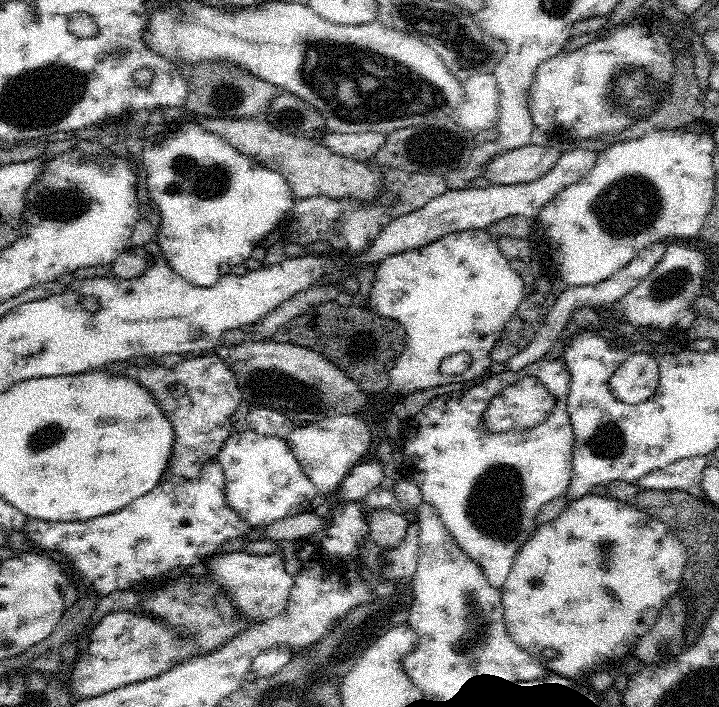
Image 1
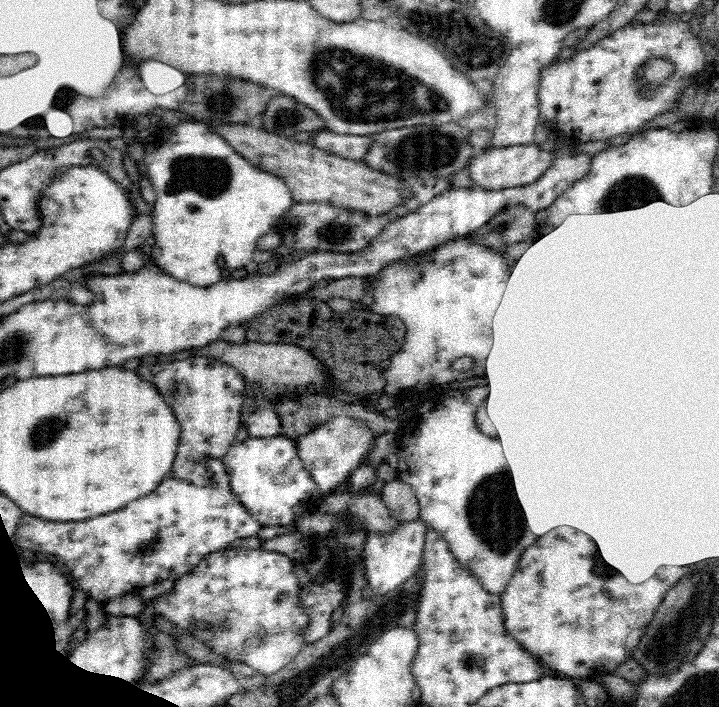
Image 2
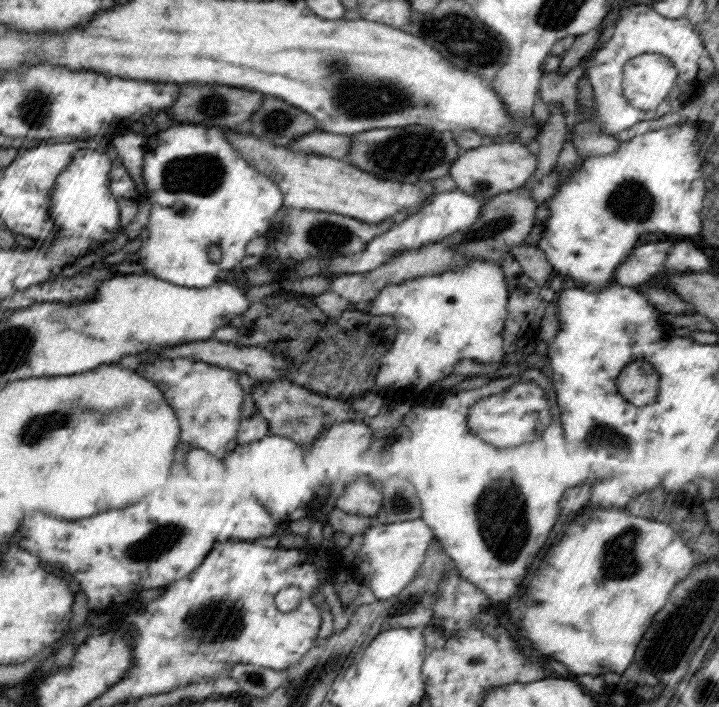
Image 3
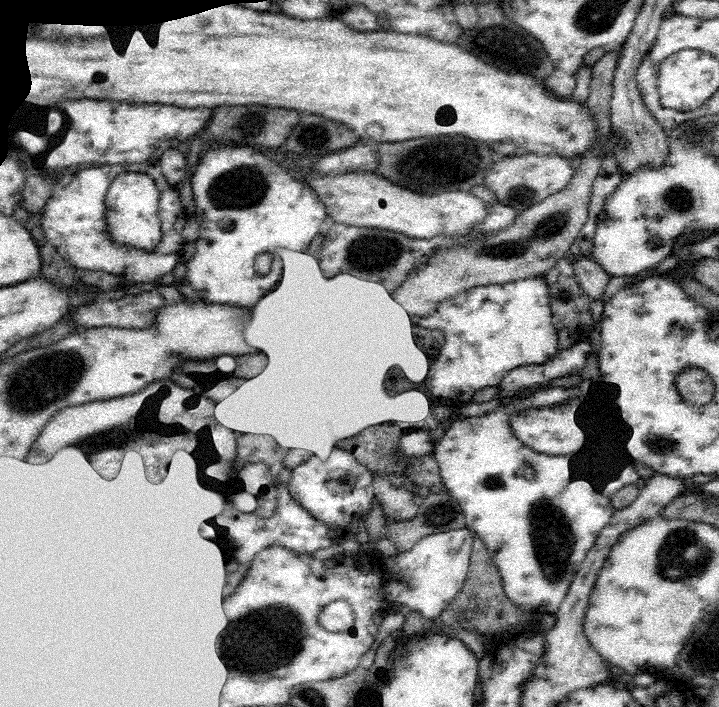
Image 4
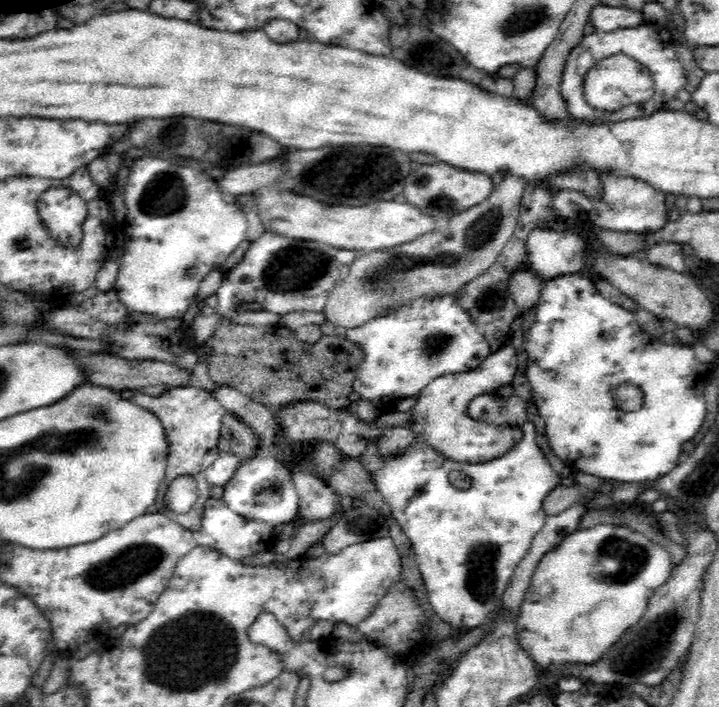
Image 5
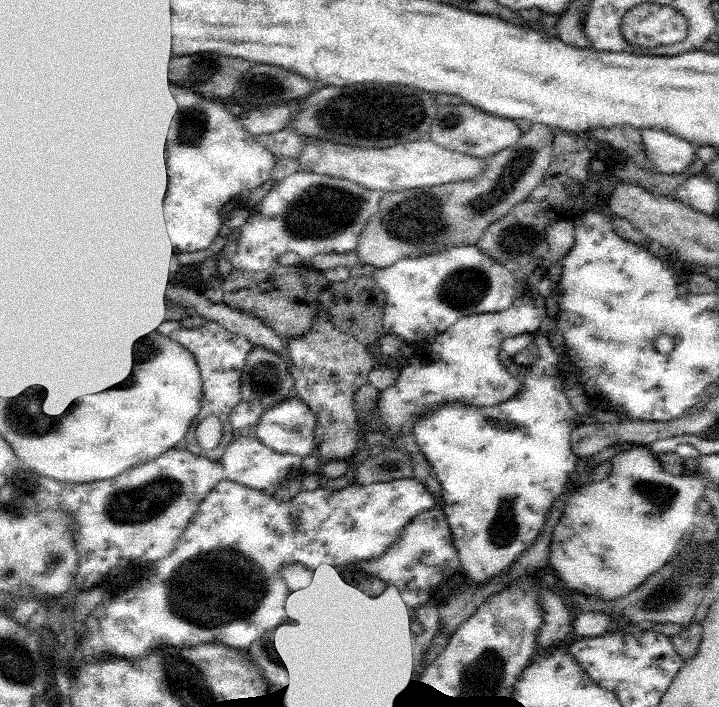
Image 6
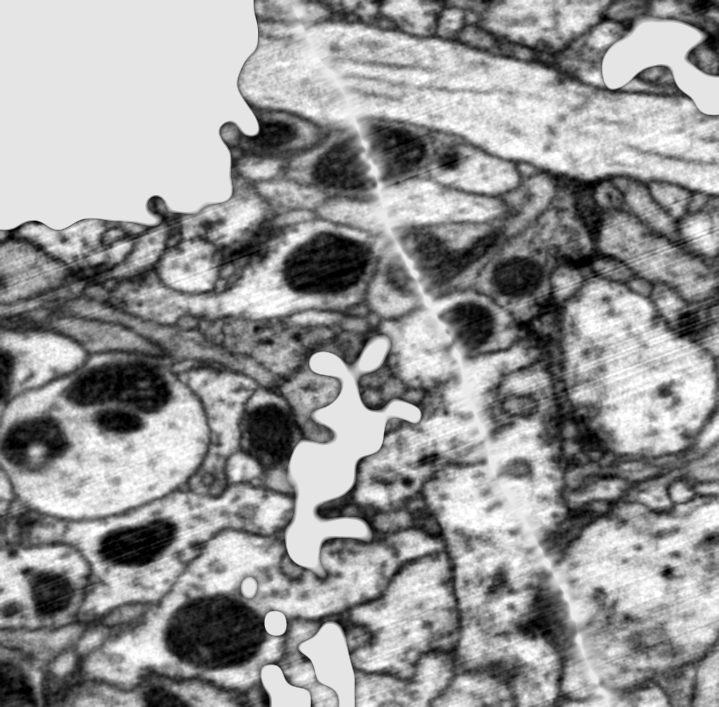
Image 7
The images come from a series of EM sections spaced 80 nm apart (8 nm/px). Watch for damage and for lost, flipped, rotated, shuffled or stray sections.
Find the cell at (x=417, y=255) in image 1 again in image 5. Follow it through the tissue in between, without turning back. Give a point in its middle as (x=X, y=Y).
(x=404, y=352)

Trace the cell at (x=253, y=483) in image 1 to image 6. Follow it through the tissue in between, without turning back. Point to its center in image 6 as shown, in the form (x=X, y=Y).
(x=288, y=427)

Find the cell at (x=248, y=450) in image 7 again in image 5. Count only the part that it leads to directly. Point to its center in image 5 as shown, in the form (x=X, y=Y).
(x=235, y=437)

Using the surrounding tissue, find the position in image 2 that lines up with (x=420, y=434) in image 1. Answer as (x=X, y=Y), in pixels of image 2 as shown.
(x=420, y=434)

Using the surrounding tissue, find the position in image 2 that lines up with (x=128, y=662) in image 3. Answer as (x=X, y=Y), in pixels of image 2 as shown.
(x=123, y=662)

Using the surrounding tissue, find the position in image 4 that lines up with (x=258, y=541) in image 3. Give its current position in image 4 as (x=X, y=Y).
(x=306, y=556)

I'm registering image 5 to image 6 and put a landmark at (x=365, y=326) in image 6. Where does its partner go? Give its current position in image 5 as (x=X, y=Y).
(x=337, y=388)

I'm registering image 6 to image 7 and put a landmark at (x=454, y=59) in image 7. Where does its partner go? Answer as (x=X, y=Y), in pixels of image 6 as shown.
(x=448, y=21)

